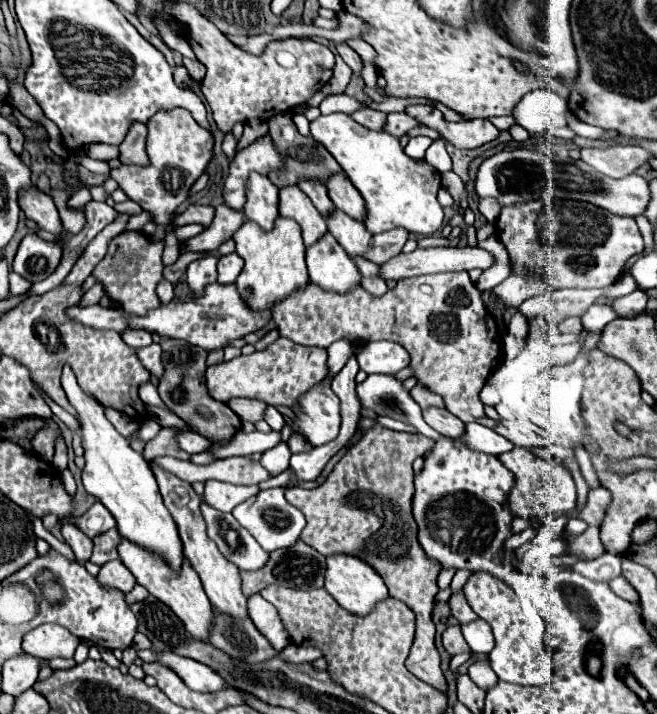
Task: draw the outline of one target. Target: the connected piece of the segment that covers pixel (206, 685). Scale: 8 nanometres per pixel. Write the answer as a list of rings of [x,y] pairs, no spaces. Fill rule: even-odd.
[[[138,650],[138,658],[142,658],[144,662],[160,662],[164,666],[168,666],[172,672],[176,672],[182,682],[196,692],[218,692],[224,690],[226,684],[224,680],[220,680],[220,676],[216,676],[216,672],[212,672],[212,668],[190,660],[190,658],[182,658],[176,656],[172,652],[156,652],[156,650]]]

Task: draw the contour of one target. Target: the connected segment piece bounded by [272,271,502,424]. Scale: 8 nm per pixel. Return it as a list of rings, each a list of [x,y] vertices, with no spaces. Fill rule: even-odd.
[[[442,272],[404,278],[384,296],[370,296],[362,286],[336,294],[306,284],[276,304],[272,320],[280,336],[302,344],[328,348],[336,340],[390,340],[406,348],[416,384],[444,398],[446,408],[464,424],[484,418],[478,398],[488,374],[502,362],[502,338],[496,318],[486,310],[468,272]]]

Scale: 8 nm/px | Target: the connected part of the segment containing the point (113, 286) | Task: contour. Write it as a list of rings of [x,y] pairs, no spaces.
[[[122,232],[116,236],[110,246],[106,258],[96,266],[94,276],[102,282],[106,294],[118,302],[126,312],[136,312],[144,316],[144,312],[156,308],[160,304],[156,296],[156,284],[162,280],[162,250],[164,242],[152,242],[148,236],[140,232]]]

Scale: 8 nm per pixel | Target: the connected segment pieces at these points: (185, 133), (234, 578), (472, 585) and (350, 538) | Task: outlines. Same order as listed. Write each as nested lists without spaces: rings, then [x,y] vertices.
[[[172,108],[172,110],[158,110],[150,122],[148,122],[148,142],[146,142],[146,152],[150,156],[150,164],[140,168],[140,166],[120,166],[116,170],[110,172],[110,176],[120,184],[120,188],[124,190],[124,194],[138,202],[142,206],[142,210],[150,212],[154,222],[160,224],[156,228],[156,232],[152,234],[152,238],[156,240],[162,240],[166,236],[166,226],[170,224],[172,220],[172,214],[176,212],[176,208],[188,198],[188,192],[192,188],[192,184],[196,182],[196,178],[202,176],[202,172],[206,170],[210,158],[212,158],[212,134],[204,128],[198,126],[198,122],[192,118],[192,114],[184,108]]]
[[[148,460],[148,464],[150,464],[150,468],[156,476],[164,504],[170,510],[170,514],[172,514],[176,526],[178,526],[178,534],[180,534],[180,540],[182,540],[182,546],[184,546],[184,554],[186,554],[186,548],[188,548],[188,560],[190,560],[192,568],[198,572],[206,596],[210,598],[210,602],[216,608],[220,608],[220,612],[228,612],[230,616],[236,616],[236,618],[246,618],[248,616],[246,614],[246,596],[240,592],[240,570],[234,564],[228,564],[228,560],[224,560],[224,556],[220,556],[220,550],[214,546],[214,542],[208,540],[206,522],[202,518],[202,512],[200,512],[202,498],[194,492],[194,488],[188,482],[184,482],[178,476],[170,474],[168,470],[160,468],[158,464],[154,464],[154,460]]]
[[[474,572],[464,586],[464,594],[472,610],[492,626],[496,646],[488,654],[488,658],[496,676],[500,680],[524,686],[548,684],[552,678],[550,656],[546,652],[546,646],[534,646],[534,642],[528,642],[528,620],[526,614],[520,610],[520,600],[514,590],[488,572]]]
[[[374,424],[364,432],[360,442],[342,456],[324,484],[314,490],[290,488],[286,490],[286,500],[302,510],[308,520],[302,534],[304,544],[324,556],[344,552],[362,558],[384,578],[388,594],[406,602],[416,612],[416,638],[406,668],[418,680],[446,694],[448,686],[440,668],[440,654],[434,646],[432,622],[434,596],[438,592],[436,578],[442,566],[432,558],[428,560],[418,542],[418,526],[412,516],[412,462],[418,456],[424,456],[432,446],[434,440],[428,440],[422,434],[394,432]]]

